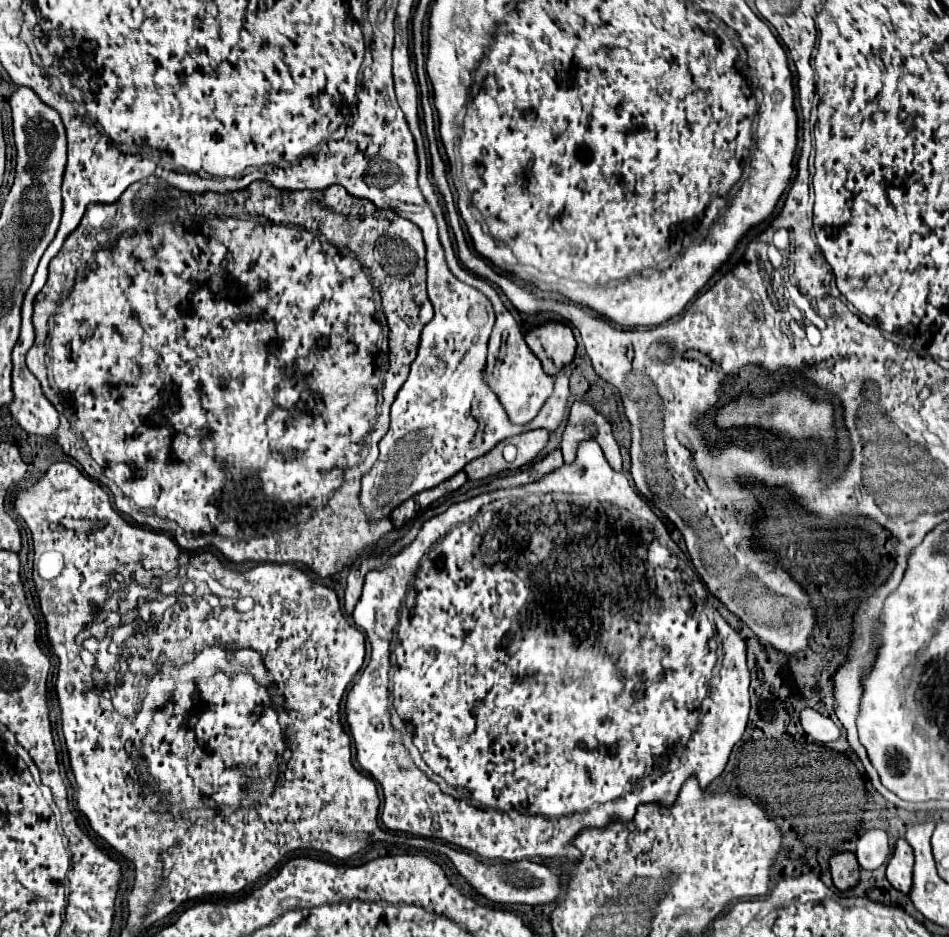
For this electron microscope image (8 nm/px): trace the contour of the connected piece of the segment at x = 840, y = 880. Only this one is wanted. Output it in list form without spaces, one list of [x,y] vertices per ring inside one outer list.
[[[838,853],[830,861],[832,881],[838,891],[848,891],[860,883],[860,865],[854,853]]]

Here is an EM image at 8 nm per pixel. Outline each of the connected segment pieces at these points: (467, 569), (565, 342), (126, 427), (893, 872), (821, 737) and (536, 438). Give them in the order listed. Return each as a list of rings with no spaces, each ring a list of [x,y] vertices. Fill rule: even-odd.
[[[594,441],[582,443],[582,447],[578,447],[578,457],[574,463],[570,465],[564,463],[558,471],[546,475],[542,481],[478,495],[470,501],[456,503],[450,509],[446,509],[442,515],[436,515],[430,521],[426,521],[418,537],[406,549],[402,549],[396,557],[392,557],[386,563],[384,571],[370,571],[366,575],[362,597],[352,615],[356,627],[366,633],[372,645],[372,659],[348,693],[346,717],[348,717],[350,733],[356,743],[358,765],[368,775],[372,775],[372,779],[376,779],[384,789],[382,823],[390,831],[402,831],[416,837],[428,837],[428,839],[442,839],[446,843],[474,851],[484,859],[520,861],[528,857],[556,857],[556,855],[574,859],[580,853],[570,845],[570,841],[576,837],[578,831],[586,827],[604,827],[610,823],[612,817],[620,817],[620,821],[628,823],[632,821],[634,811],[640,803],[660,801],[662,805],[672,805],[674,799],[678,797],[682,783],[690,775],[698,777],[700,787],[708,787],[708,783],[712,783],[724,771],[724,765],[732,753],[732,747],[744,735],[751,709],[750,693],[748,693],[751,677],[747,666],[746,643],[720,617],[720,613],[716,613],[714,621],[710,621],[707,613],[704,613],[704,583],[699,584],[699,582],[690,559],[688,561],[686,553],[672,540],[669,532],[666,531],[666,525],[654,515],[646,499],[636,493],[630,481],[608,465],[600,445]],[[540,491],[560,491],[570,495],[560,495],[560,493],[540,495]],[[409,720],[412,720],[410,723],[414,727],[414,744],[412,734],[405,730]],[[396,730],[400,731],[402,743],[406,749],[398,747]],[[441,777],[446,779],[448,785],[462,791],[464,799],[452,799],[452,795],[442,793],[440,787],[436,785],[438,784],[436,780],[441,780]]]
[[[546,323],[526,333],[530,351],[540,359],[548,375],[558,375],[566,365],[572,363],[576,353],[576,339],[568,325]]]
[[[140,181],[130,185],[120,201],[108,205],[96,203],[96,219],[88,219],[88,211],[84,213],[80,227],[68,235],[60,253],[52,259],[44,291],[38,293],[34,303],[36,341],[26,355],[26,363],[42,383],[44,395],[60,413],[60,427],[56,431],[58,443],[66,455],[82,465],[88,477],[114,493],[118,511],[138,525],[166,531],[186,551],[216,547],[232,563],[302,563],[318,577],[340,573],[392,531],[390,519],[366,523],[367,517],[358,501],[358,481],[378,457],[378,441],[388,431],[390,405],[408,377],[410,363],[418,351],[422,327],[434,315],[432,303],[426,295],[426,247],[422,231],[394,211],[378,209],[372,201],[364,199],[364,211],[352,211],[352,215],[364,219],[364,267],[360,267],[360,261],[352,251],[340,251],[340,247],[332,247],[332,243],[324,243],[324,239],[316,239],[316,235],[308,231],[308,227],[320,227],[320,207],[316,207],[320,191],[280,191],[270,183],[254,181],[240,191],[226,195],[216,193],[214,219],[184,215],[184,219],[150,219],[148,223],[140,223],[136,199],[140,199]],[[374,291],[382,297],[382,313],[390,329],[384,375],[378,375],[382,325],[376,317]],[[52,313],[54,329],[50,335],[48,319]]]
[[[898,839],[896,851],[894,851],[892,859],[888,861],[886,875],[888,875],[890,885],[892,885],[894,889],[906,893],[906,895],[908,895],[910,889],[912,889],[912,867],[914,867],[912,847],[910,847],[904,839]]]
[[[808,707],[802,709],[800,723],[802,723],[806,735],[810,735],[814,741],[828,743],[828,741],[836,741],[840,737],[840,729],[834,725],[834,721],[830,717],[820,715],[814,709],[808,709]]]
[[[536,429],[536,431],[516,435],[516,437],[508,439],[508,443],[512,443],[518,449],[518,457],[516,457],[514,463],[510,463],[510,469],[520,469],[526,463],[534,461],[538,457],[538,453],[546,447],[548,433],[542,431],[542,429]]]

